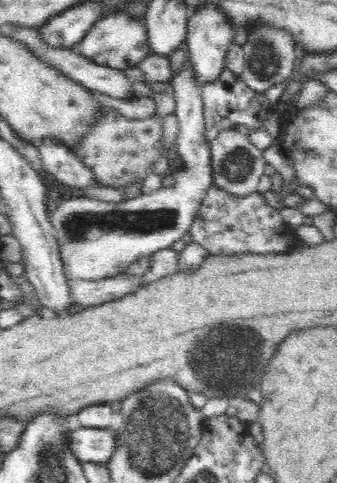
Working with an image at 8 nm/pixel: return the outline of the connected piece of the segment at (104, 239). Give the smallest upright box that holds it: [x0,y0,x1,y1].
[50,55,211,280]

